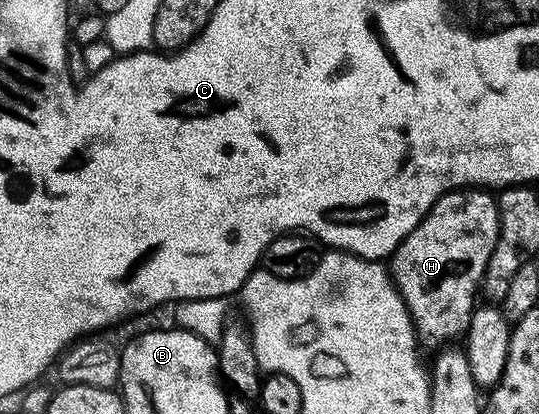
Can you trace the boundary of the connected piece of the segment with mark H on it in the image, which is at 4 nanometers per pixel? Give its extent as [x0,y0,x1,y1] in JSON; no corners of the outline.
[390,189,498,349]

